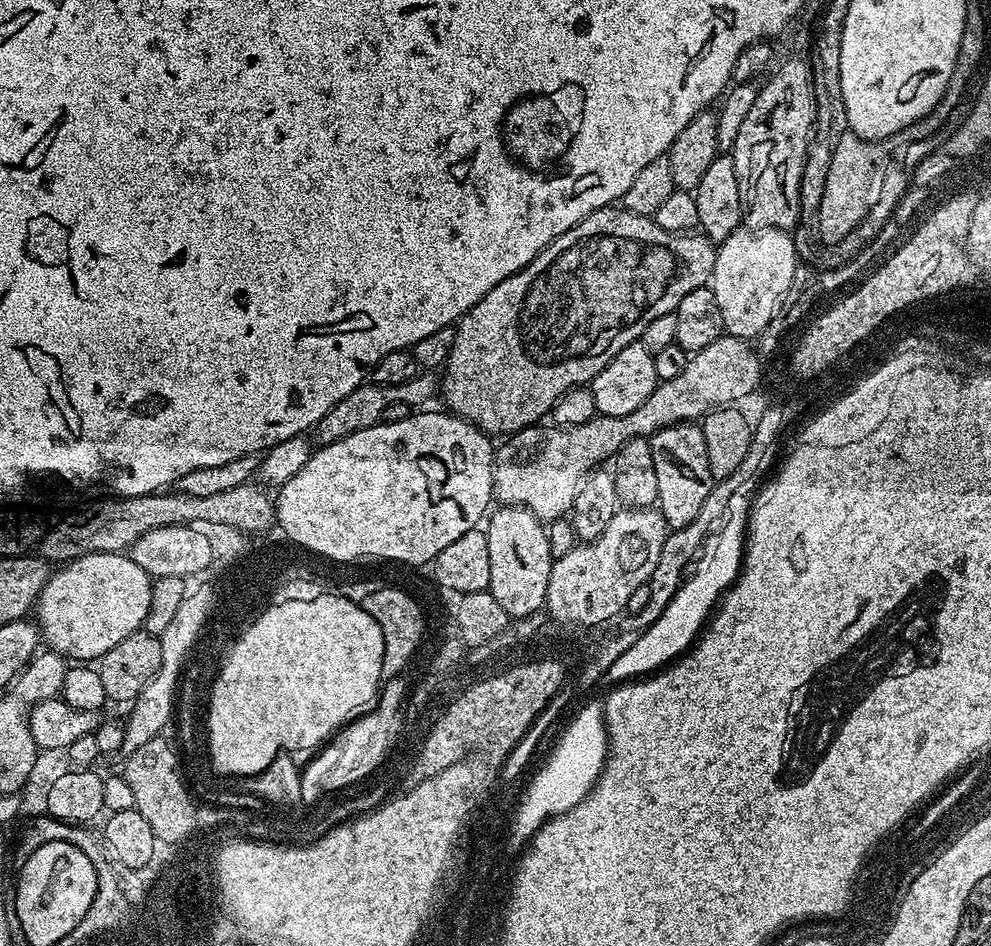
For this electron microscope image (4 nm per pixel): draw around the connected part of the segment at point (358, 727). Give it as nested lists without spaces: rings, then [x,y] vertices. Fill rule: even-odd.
[[[398,675],[392,680],[384,680],[376,705],[365,716],[348,721],[315,753],[317,756],[312,761],[307,761],[308,777],[301,786],[301,801],[305,796],[316,798],[316,792],[322,792],[327,797],[332,793],[332,784],[344,784],[344,780],[358,782],[371,777],[376,772],[375,768],[380,763],[385,763],[406,703],[406,680],[404,682],[404,679],[403,675]]]

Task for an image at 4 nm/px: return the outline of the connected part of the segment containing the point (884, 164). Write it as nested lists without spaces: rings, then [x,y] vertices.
[[[844,130],[838,136],[830,148],[822,198],[814,213],[816,228],[825,245],[842,242],[842,238],[846,238],[846,234],[850,234],[850,230],[854,230],[854,226],[866,218],[870,206],[878,202],[878,192],[882,190],[884,172],[890,165],[888,155],[892,152],[893,144],[888,138],[879,142],[863,140],[851,130]]]

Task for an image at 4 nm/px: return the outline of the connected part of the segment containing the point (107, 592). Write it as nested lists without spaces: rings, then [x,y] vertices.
[[[103,552],[102,554],[86,554],[77,560],[69,560],[67,564],[57,567],[42,586],[40,596],[34,603],[34,620],[40,629],[43,643],[72,662],[96,662],[106,655],[122,638],[130,638],[130,634],[141,631],[147,612],[150,610],[153,577],[138,566],[122,552]]]

